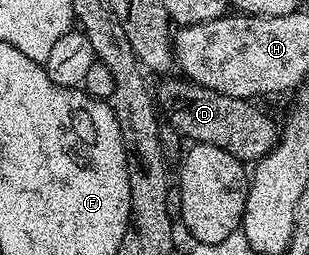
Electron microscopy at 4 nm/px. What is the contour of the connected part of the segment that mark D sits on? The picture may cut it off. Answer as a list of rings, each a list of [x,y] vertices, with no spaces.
[[[166,76],[159,81],[162,83],[158,86],[158,94],[156,90],[156,106],[161,117],[165,121],[167,118],[180,133],[187,134],[191,143],[203,142],[216,148],[224,148],[224,152],[232,152],[232,156],[241,158],[246,164],[257,163],[258,159],[277,146],[279,127],[274,127],[266,115],[260,114],[254,108],[253,101],[224,96],[183,77],[174,77]]]

